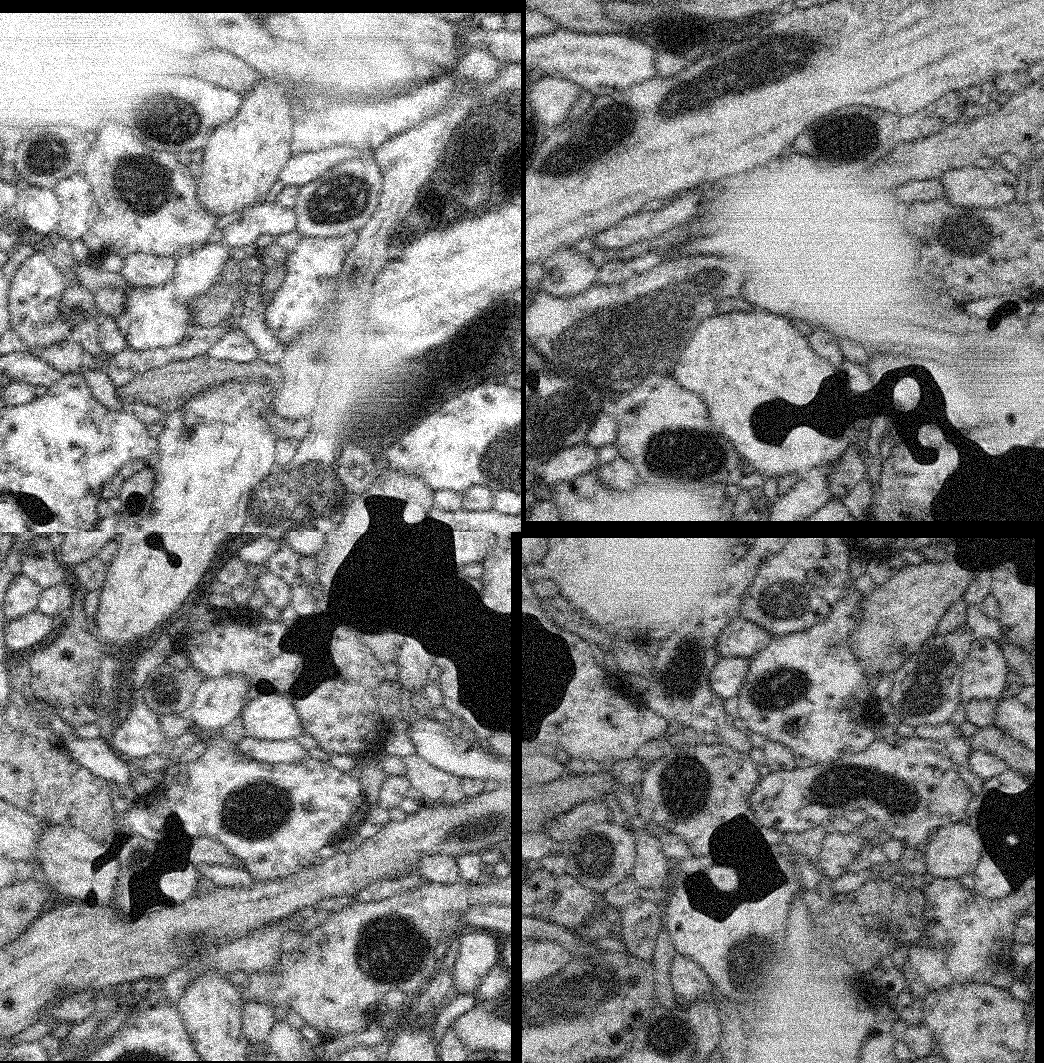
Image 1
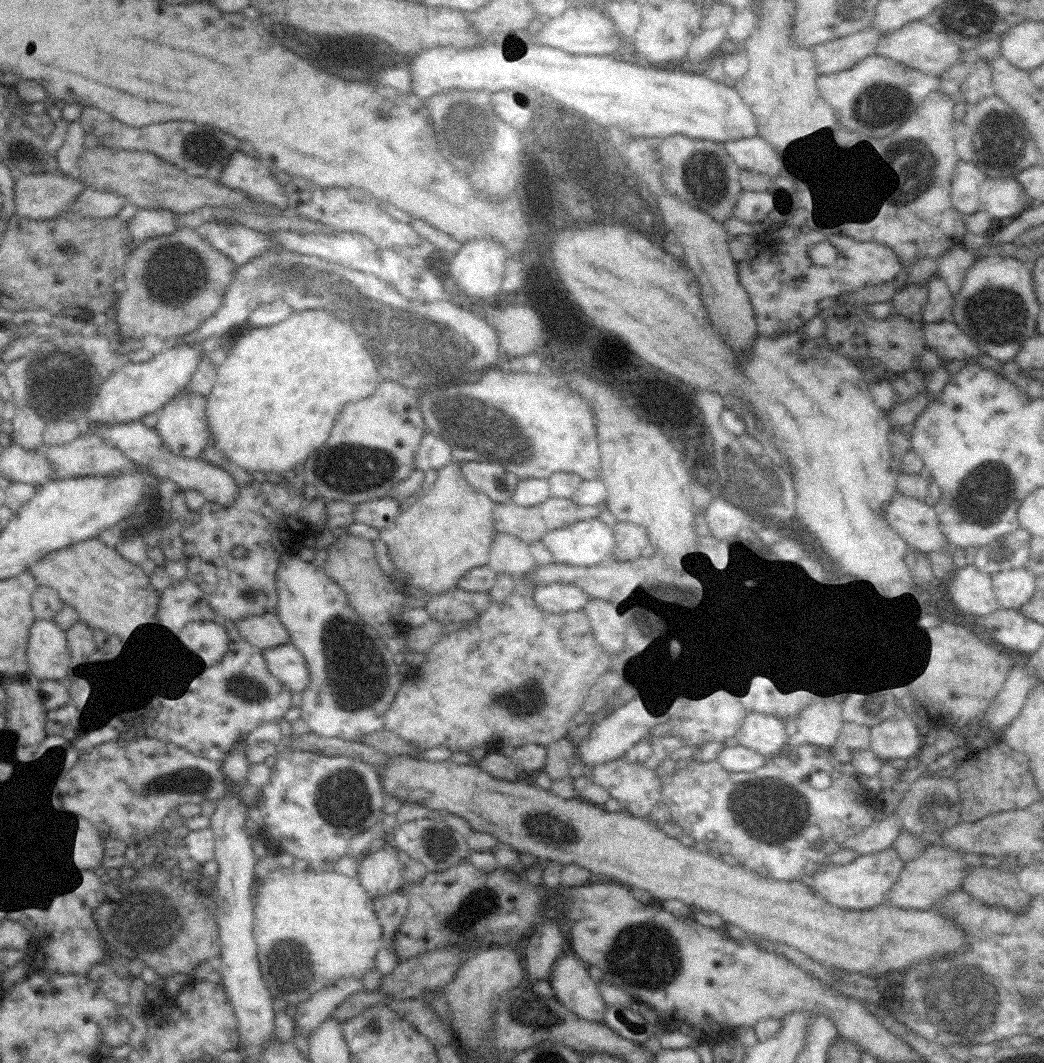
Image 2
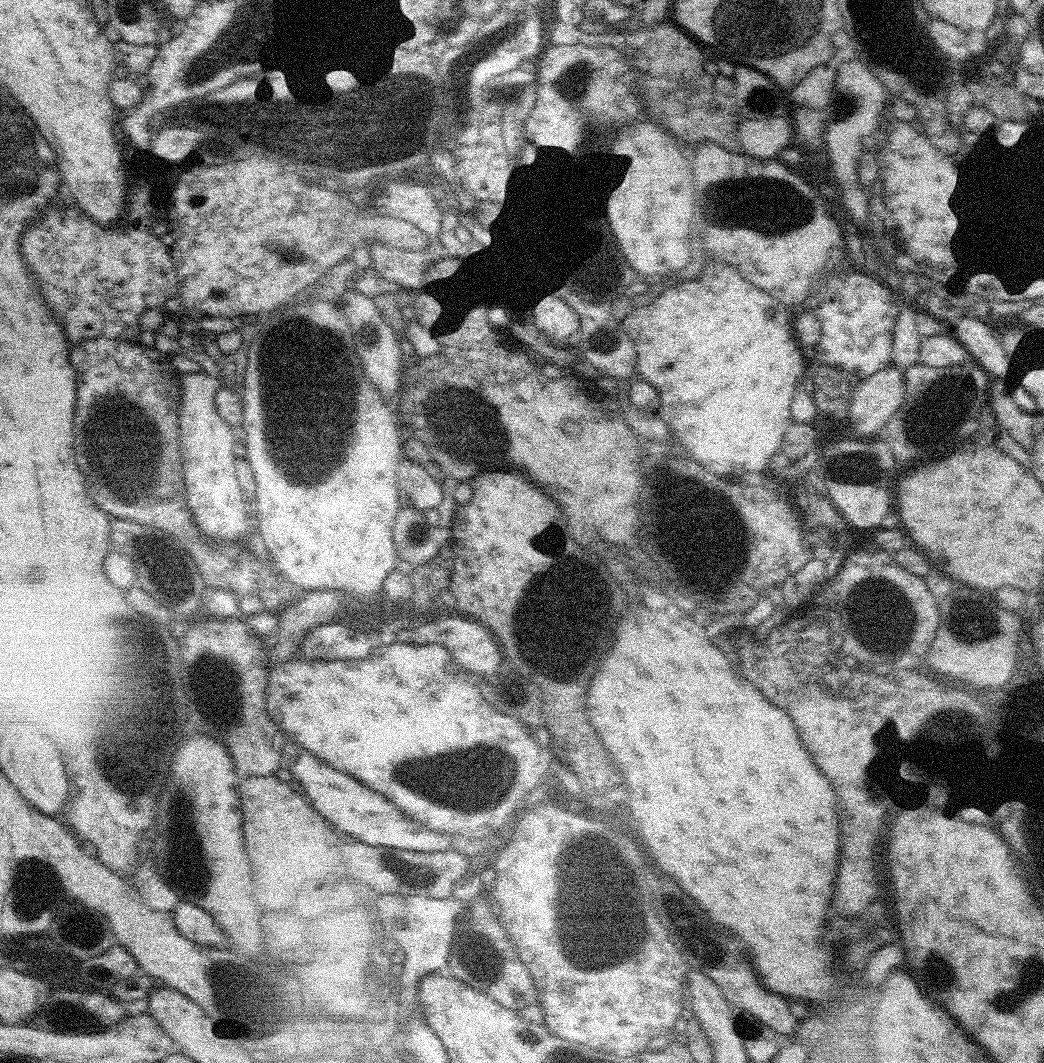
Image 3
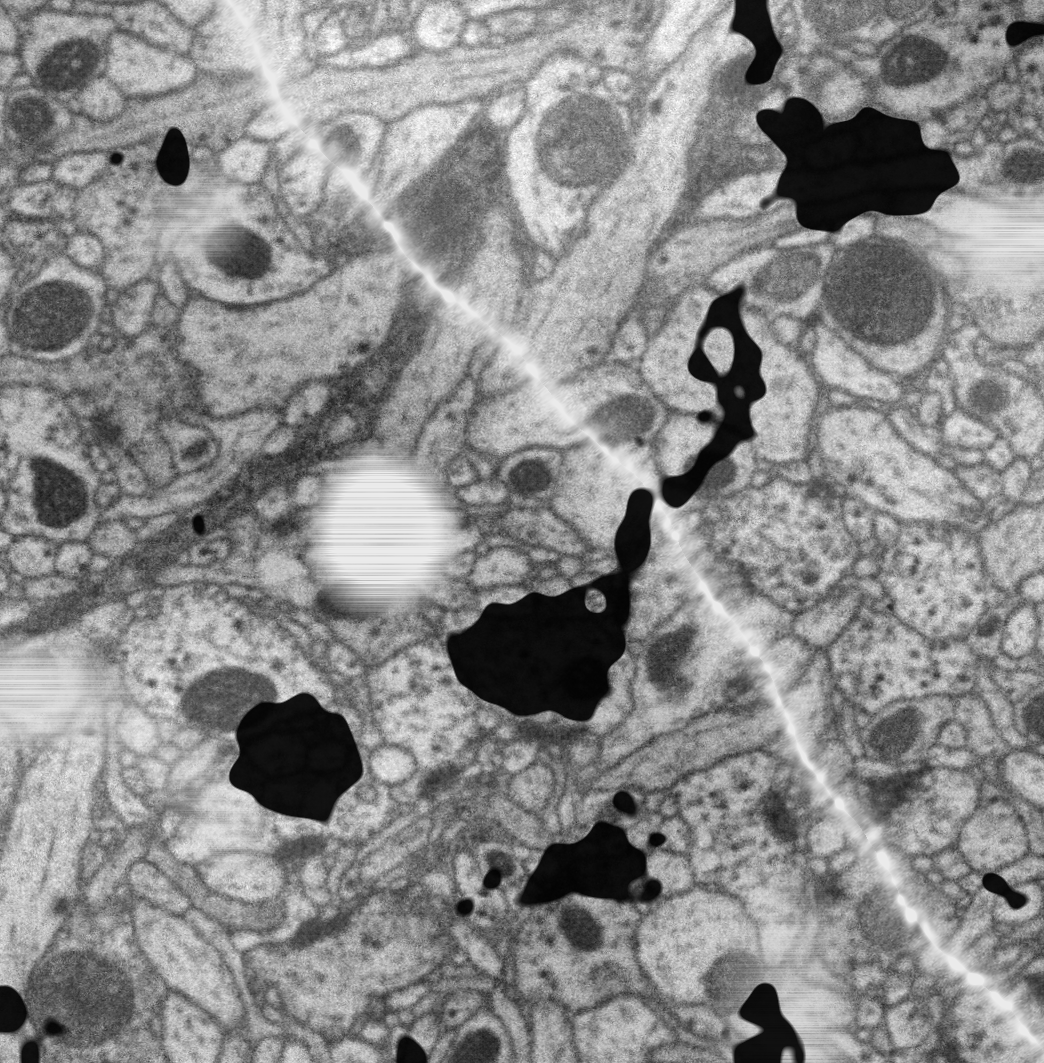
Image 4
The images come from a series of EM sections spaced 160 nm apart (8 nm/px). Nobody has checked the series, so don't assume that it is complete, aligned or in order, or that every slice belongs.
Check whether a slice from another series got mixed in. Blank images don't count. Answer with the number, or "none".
3

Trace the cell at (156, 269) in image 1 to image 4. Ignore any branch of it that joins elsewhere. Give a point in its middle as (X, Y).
(241, 253)

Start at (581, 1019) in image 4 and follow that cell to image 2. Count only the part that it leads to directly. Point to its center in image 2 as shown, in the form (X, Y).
(387, 1053)

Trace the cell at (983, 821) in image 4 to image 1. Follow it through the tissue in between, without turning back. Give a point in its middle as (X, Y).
(954, 851)

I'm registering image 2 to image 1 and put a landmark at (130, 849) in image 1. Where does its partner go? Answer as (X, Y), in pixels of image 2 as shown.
(902, 852)

